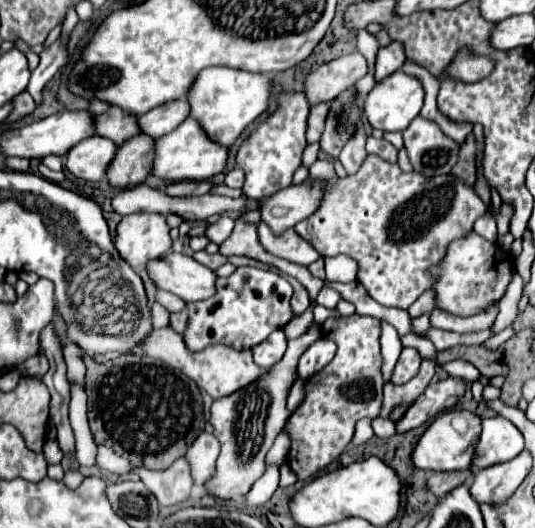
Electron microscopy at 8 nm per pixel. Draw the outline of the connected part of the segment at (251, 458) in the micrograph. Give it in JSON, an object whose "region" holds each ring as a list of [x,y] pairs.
{"region":[[[312,323],[304,335],[288,341],[284,357],[264,373],[264,377],[252,381],[244,389],[234,391],[222,399],[216,399],[210,409],[210,425],[214,427],[214,437],[220,441],[220,455],[216,461],[216,477],[208,483],[208,493],[218,499],[244,497],[252,485],[266,471],[266,453],[270,451],[276,435],[284,429],[290,413],[286,411],[286,397],[296,381],[300,355],[320,339],[320,325]]]}

